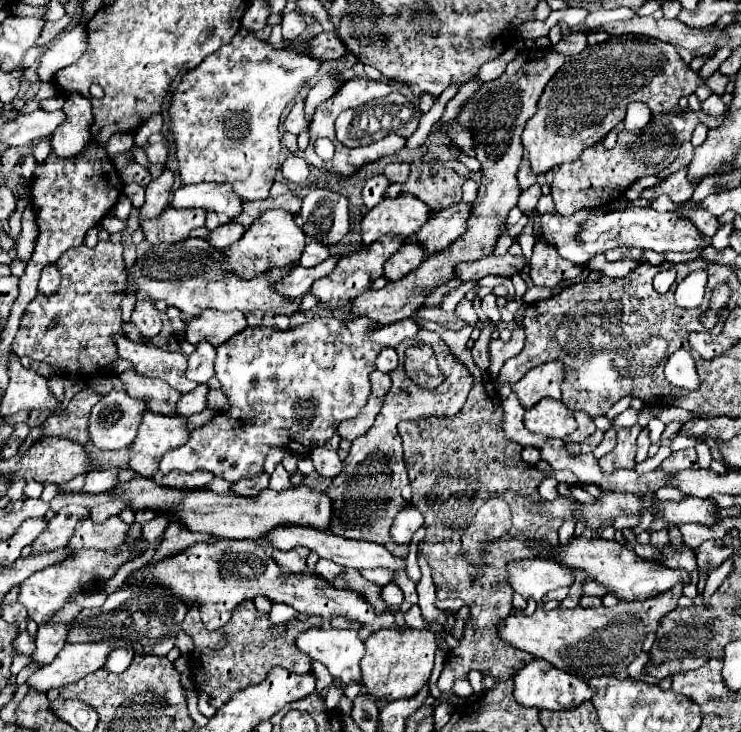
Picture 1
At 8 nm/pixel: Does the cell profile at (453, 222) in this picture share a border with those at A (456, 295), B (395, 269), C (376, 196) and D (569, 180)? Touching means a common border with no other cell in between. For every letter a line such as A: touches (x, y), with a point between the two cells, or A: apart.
A: apart
B: touches (422, 245)
C: apart
D: apart

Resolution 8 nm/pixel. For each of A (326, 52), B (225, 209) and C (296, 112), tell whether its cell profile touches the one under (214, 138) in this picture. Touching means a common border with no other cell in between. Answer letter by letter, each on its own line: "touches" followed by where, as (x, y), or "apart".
A: touches (314, 58)
B: touches (218, 182)
C: touches (291, 104)

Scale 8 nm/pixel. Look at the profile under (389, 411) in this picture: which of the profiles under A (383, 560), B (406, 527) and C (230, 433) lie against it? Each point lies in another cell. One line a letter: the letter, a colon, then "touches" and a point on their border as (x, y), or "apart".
A: touches (368, 541)
B: touches (390, 526)
C: touches (409, 338)

